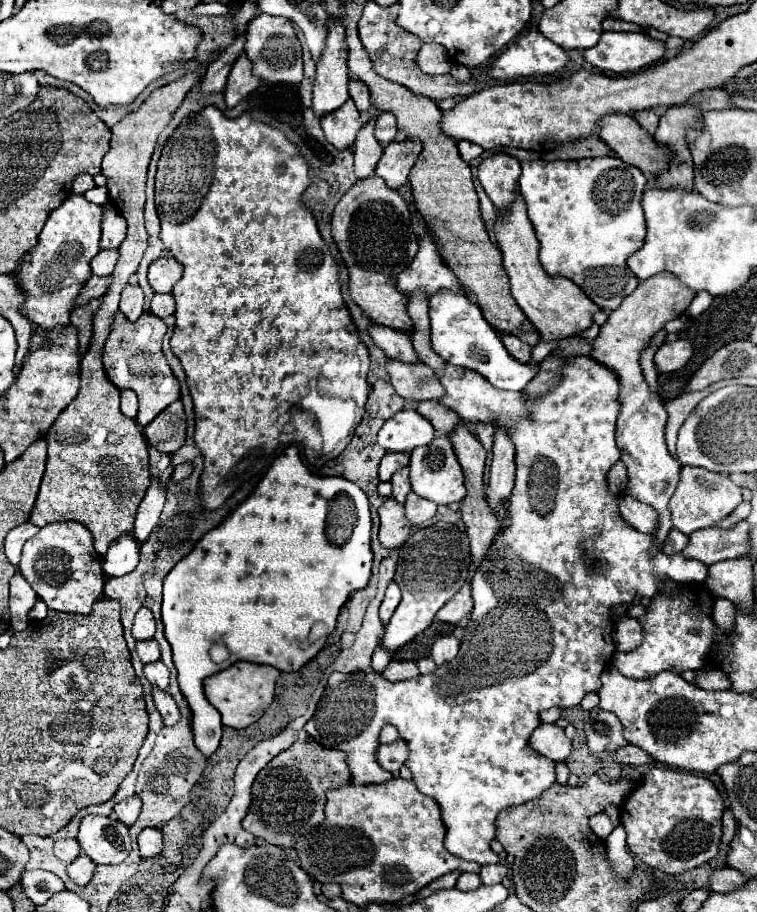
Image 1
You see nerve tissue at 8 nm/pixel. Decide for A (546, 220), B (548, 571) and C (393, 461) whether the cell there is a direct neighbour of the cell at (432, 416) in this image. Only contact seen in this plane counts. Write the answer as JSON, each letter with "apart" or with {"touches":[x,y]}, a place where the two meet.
{"A":"apart","B":{"touches":[451,409]},"C":"apart"}

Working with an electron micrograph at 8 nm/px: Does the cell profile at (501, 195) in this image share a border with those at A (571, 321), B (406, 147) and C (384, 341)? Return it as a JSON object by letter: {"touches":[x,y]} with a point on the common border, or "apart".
{"A":{"touches":[510,203]},"B":"apart","C":"apart"}

